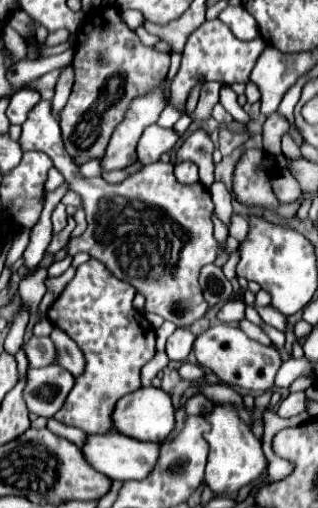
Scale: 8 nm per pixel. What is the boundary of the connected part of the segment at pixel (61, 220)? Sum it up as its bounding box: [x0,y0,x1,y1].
[53,203,67,235]

